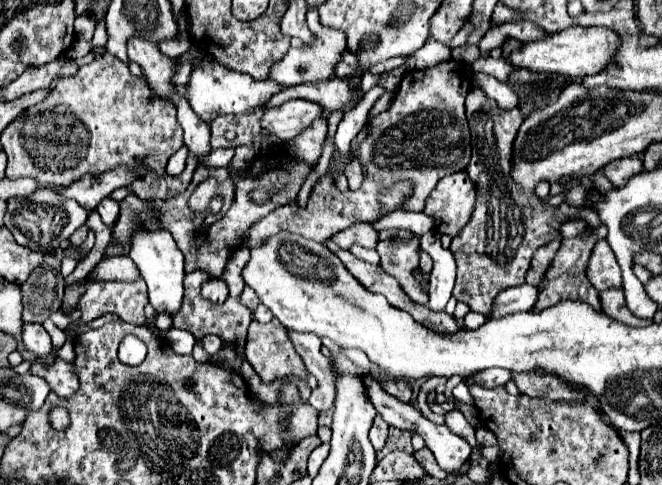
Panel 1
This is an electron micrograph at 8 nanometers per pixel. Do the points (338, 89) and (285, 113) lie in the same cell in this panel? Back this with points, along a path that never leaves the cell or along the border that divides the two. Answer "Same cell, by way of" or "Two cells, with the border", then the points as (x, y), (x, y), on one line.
Two cells, with the border (266, 111), (284, 104), (288, 100), (302, 99), (319, 104), (320, 108), (323, 108), (325, 113), (328, 114)

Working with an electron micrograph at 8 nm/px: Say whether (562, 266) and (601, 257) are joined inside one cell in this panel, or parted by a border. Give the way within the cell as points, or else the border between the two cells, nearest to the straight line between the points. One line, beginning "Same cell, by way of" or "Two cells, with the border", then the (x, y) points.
Two cells, with the border (599, 291), (597, 291), (594, 288), (594, 285), (588, 280), (585, 271), (592, 250), (596, 245), (596, 242), (601, 239), (606, 239)

